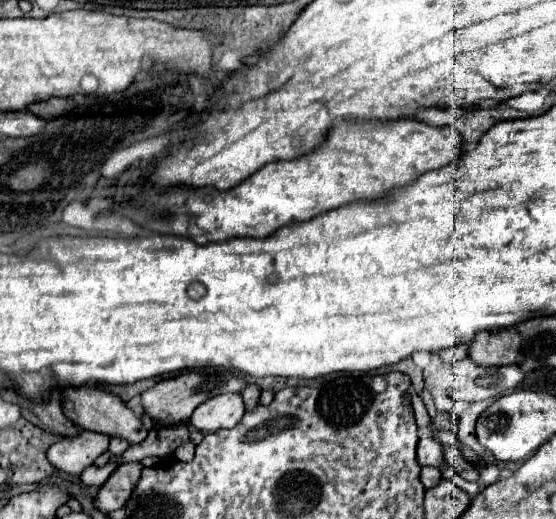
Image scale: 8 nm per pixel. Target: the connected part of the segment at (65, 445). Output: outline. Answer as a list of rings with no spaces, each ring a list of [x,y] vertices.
[[[82,430],[76,438],[62,438],[48,452],[48,462],[66,472],[66,474],[82,474],[86,466],[90,466],[100,454],[108,450],[110,438],[104,434]]]

